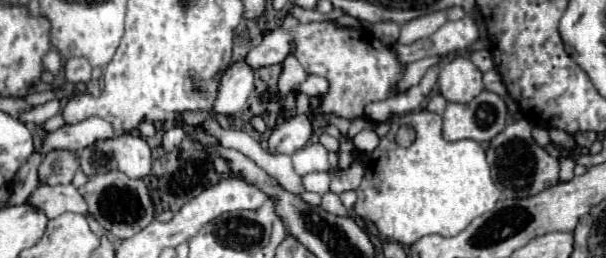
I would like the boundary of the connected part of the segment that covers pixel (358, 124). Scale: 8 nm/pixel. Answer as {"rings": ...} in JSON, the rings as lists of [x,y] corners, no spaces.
{"rings":[[[358,117],[358,119],[354,119],[354,121],[352,121],[350,131],[348,131],[348,137],[352,137],[352,135],[360,133],[362,129],[374,129],[374,127],[376,127],[376,123],[374,123],[374,121],[370,121],[370,119],[366,119],[366,117]]]}

